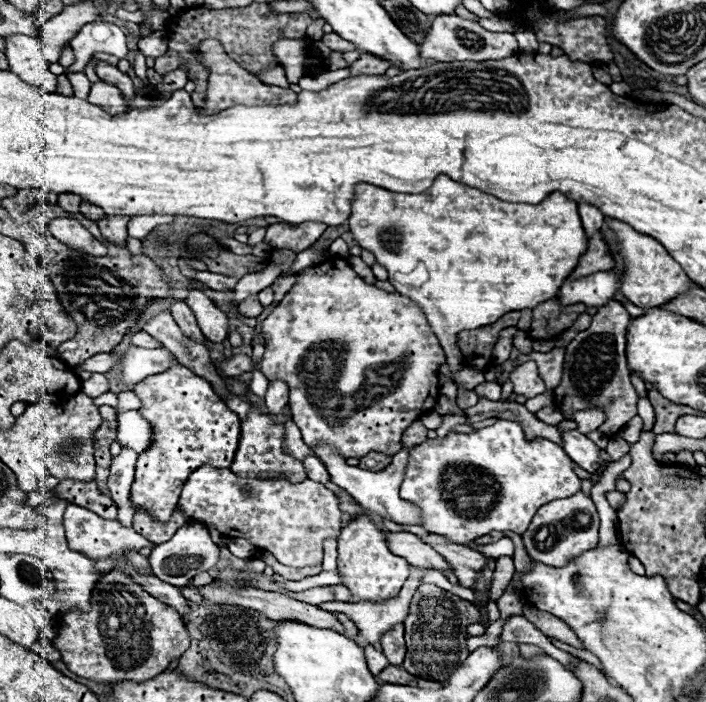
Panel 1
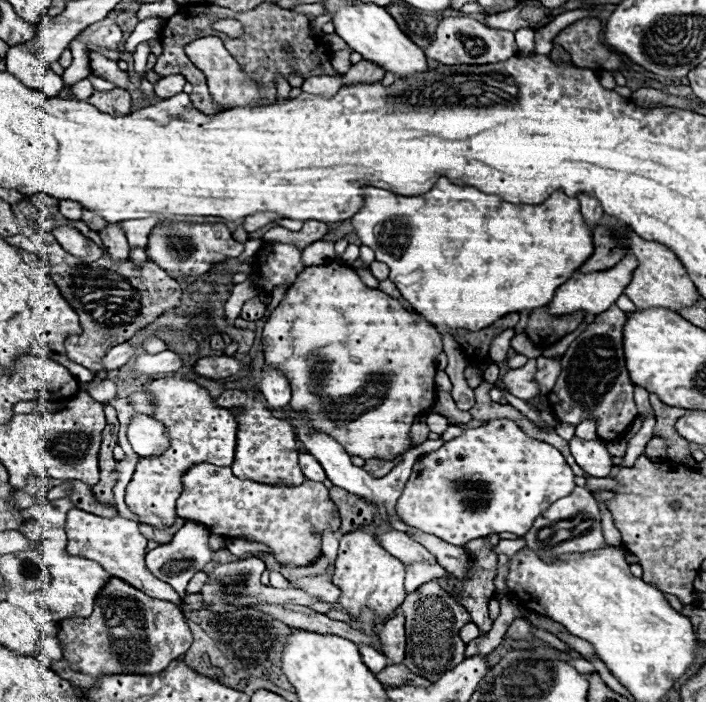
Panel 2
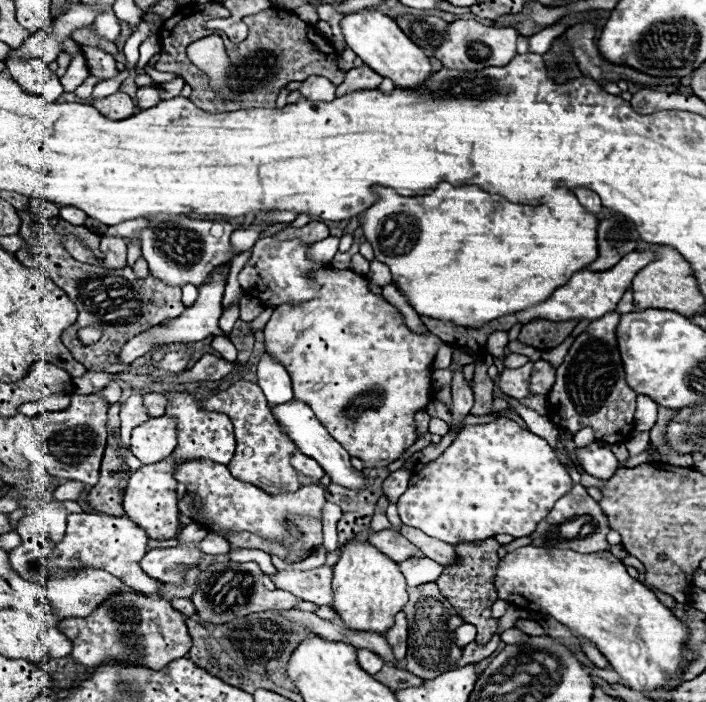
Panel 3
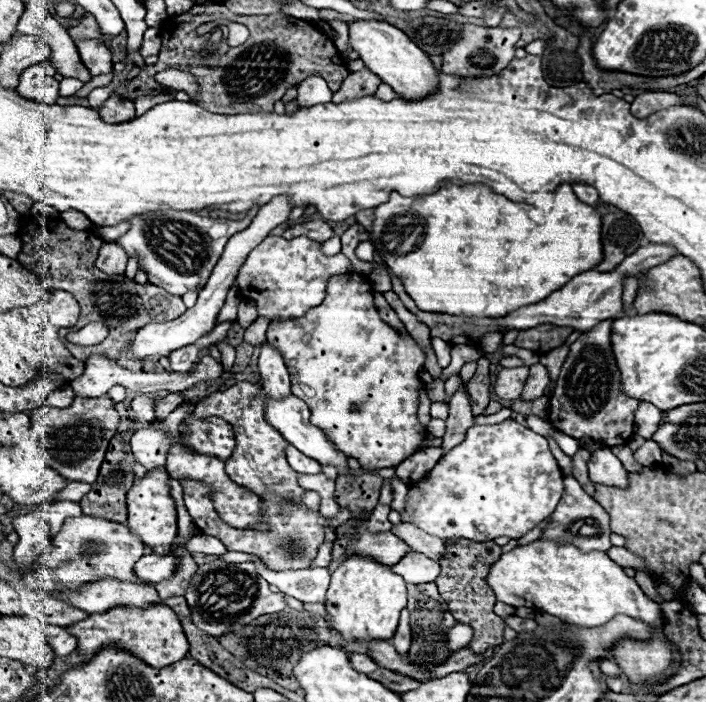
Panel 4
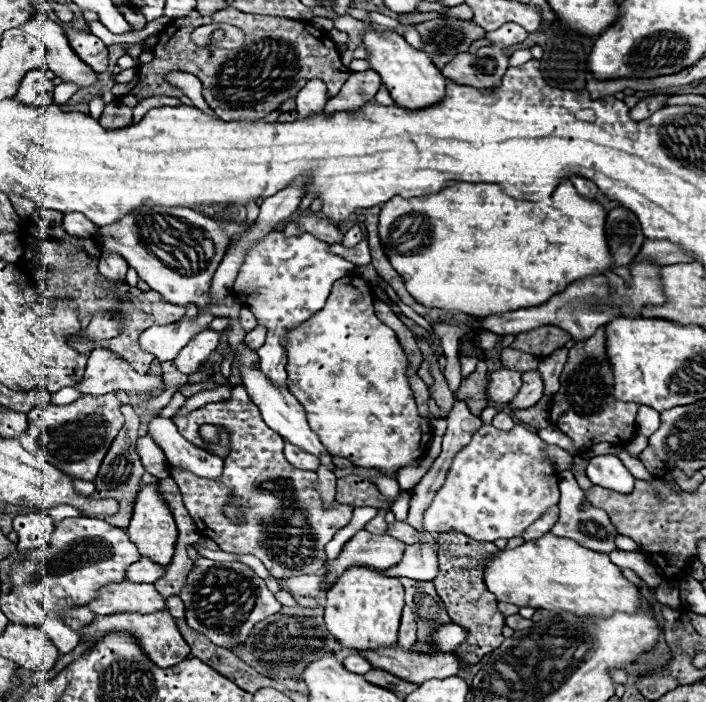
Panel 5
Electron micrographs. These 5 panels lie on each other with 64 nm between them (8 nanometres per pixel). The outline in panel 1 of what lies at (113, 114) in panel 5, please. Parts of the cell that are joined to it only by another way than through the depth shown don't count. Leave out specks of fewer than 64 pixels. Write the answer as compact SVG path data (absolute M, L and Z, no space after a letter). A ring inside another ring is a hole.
M106 82L94 84L88 96L88 102L104 108L108 114L120 114L120 112L128 112L128 104L122 96L122 92L116 86L110 86Z

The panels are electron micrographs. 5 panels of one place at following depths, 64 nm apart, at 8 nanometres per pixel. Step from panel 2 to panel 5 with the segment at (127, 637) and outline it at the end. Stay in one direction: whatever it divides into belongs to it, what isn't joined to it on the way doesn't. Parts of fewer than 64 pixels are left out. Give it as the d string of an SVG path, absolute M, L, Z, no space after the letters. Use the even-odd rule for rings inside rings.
M160 610L160 612L154 612L154 614L110 614L110 616L96 616L92 624L84 626L80 630L80 634L84 634L90 644L94 644L98 638L102 638L104 634L108 632L130 632L138 638L140 646L144 648L144 652L150 656L150 660L154 664L160 664L160 666L176 666L180 664L182 660L186 660L186 656L190 654L190 646L184 642L184 638L180 636L176 624L174 624L174 618L168 614L168 610Z

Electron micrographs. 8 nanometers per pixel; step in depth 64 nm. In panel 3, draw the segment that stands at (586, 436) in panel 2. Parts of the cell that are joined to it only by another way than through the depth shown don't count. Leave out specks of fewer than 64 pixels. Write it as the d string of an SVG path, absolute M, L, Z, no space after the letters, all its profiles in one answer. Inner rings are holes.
M583 428L574 435L574 442L576 442L577 447L586 447L594 441L595 436L591 428Z

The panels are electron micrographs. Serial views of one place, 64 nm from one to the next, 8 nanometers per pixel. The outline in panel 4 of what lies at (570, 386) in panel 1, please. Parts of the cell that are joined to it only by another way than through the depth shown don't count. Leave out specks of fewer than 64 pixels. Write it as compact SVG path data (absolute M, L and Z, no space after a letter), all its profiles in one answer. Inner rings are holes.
M604 320L570 346L558 384L550 394L548 420L560 432L576 440L588 436L608 446L620 446L628 444L628 438L634 434L634 412L640 402L620 392L620 372L612 358L610 328L612 320Z

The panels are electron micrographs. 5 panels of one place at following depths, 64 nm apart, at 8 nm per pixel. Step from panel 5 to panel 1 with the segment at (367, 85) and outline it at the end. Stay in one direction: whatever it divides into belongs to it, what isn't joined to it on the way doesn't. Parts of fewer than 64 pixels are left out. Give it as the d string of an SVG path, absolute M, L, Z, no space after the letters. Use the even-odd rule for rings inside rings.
M362 54L360 60L356 60L354 64L350 64L350 76L382 76L388 70L388 62L370 54Z

